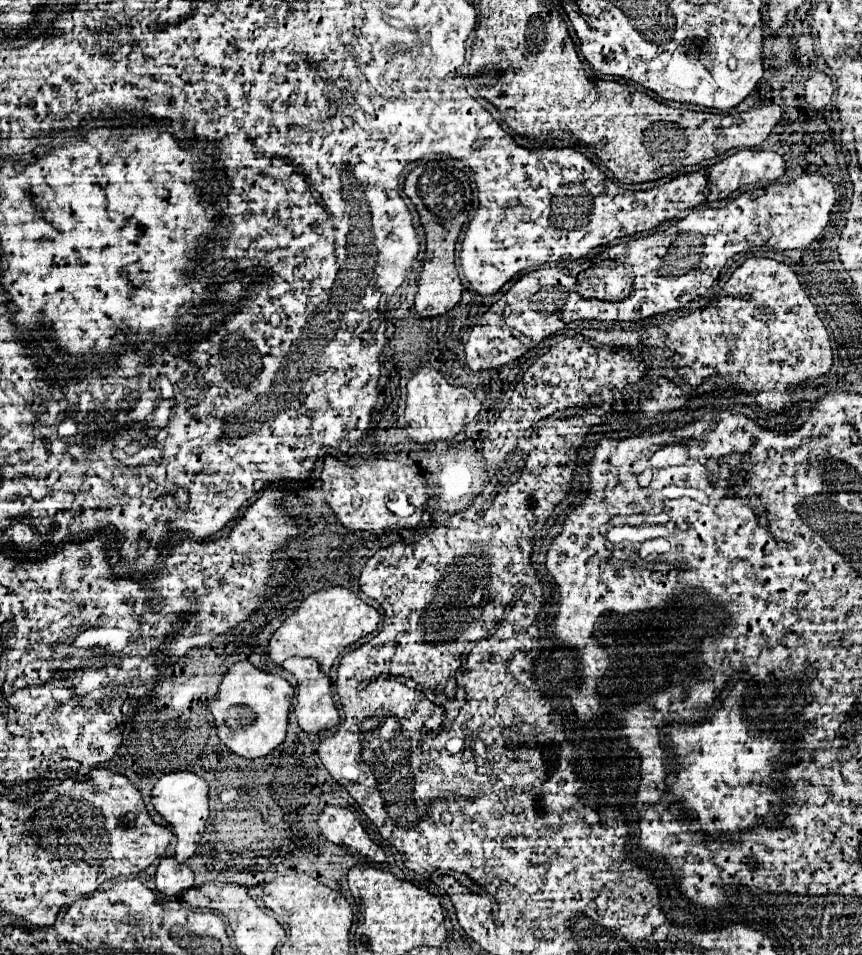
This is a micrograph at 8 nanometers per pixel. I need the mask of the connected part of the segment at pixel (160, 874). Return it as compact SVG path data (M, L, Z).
M162 858L156 868L156 890L166 896L192 888L194 872L186 864L178 864L174 858Z

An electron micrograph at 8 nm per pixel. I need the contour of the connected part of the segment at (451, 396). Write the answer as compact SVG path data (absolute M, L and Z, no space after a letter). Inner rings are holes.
M434 368L418 370L408 382L408 398L406 398L406 430L408 436L420 444L432 440L448 440L462 432L480 412L480 402L468 388L450 386L446 378Z

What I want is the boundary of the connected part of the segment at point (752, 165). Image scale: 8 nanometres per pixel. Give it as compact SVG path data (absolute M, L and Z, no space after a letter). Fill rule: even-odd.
M736 148L736 150L730 150L725 153L725 158L723 155L707 160L702 164L682 168L681 174L697 172L704 168L704 184L708 184L708 200L724 200L724 198L732 196L738 188L756 186L756 184L762 184L762 182L764 182L764 184L772 184L772 182L776 182L776 180L786 172L786 164L784 164L782 156L778 156L776 152L750 150L750 148L740 150L740 152L737 151L738 149ZM706 166L710 166L710 168L705 168Z

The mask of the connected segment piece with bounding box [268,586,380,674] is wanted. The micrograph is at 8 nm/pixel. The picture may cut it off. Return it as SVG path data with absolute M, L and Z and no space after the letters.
M328 588L320 590L312 596L308 596L302 606L284 620L284 624L272 634L268 644L268 658L274 664L282 664L290 656L302 656L302 658L314 658L320 664L320 670L324 674L330 672L336 658L354 642L358 642L362 636L374 632L378 628L380 614L362 602L354 592L348 588Z

